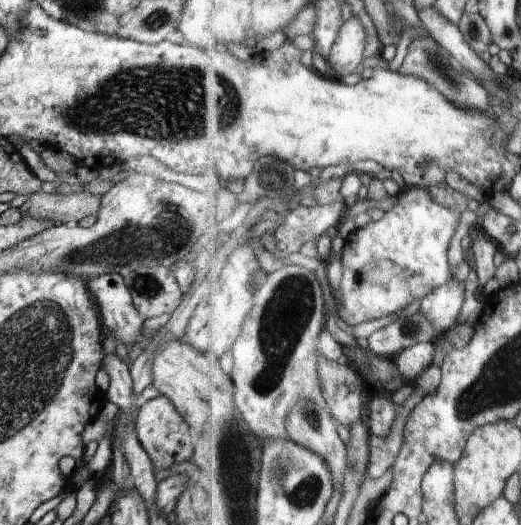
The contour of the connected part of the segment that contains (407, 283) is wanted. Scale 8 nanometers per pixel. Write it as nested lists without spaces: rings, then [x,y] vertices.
[[[410,184],[410,189],[398,196],[398,203],[381,220],[356,229],[346,241],[337,316],[348,324],[382,319],[416,299],[424,299],[454,278],[450,245],[462,212],[436,201],[429,188]]]

